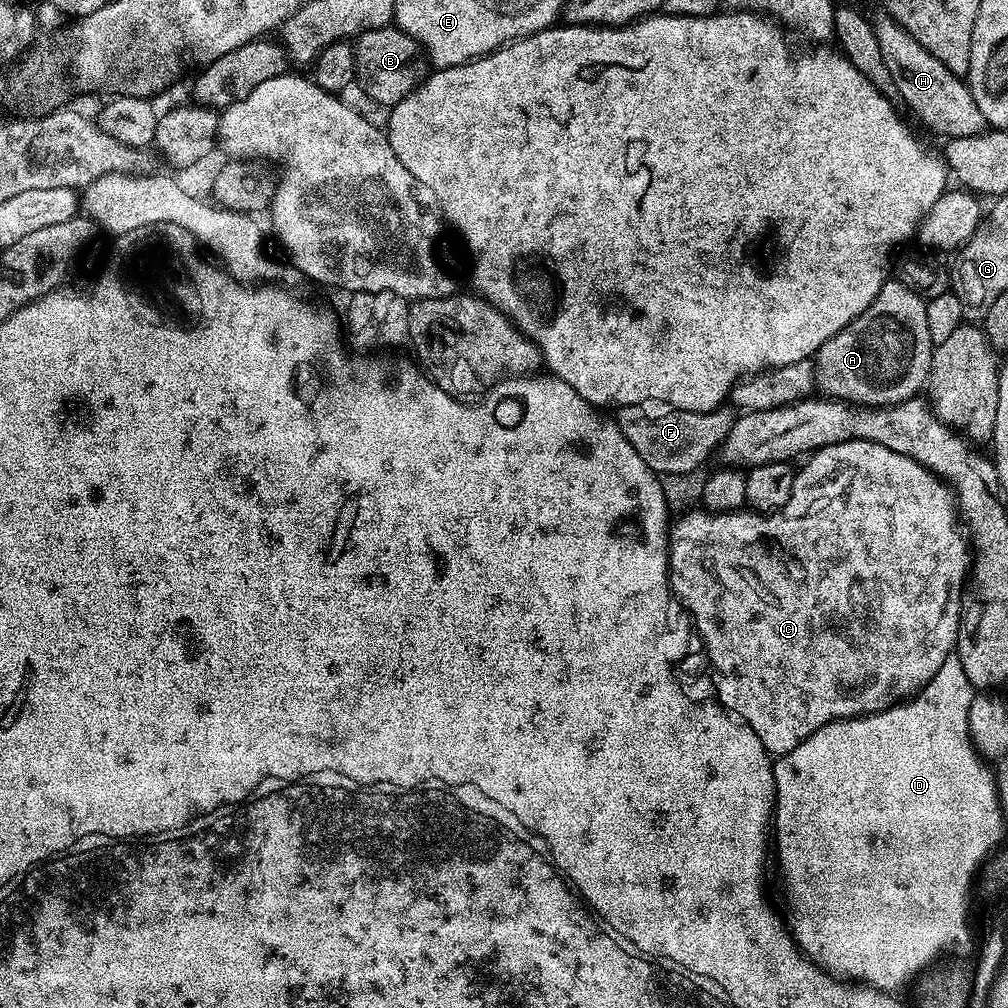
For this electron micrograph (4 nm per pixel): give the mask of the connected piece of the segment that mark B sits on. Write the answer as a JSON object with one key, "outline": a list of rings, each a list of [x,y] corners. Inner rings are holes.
{"outline":[[[389,26],[361,32],[355,37],[354,47],[356,84],[374,103],[385,104],[385,109],[390,110],[398,102],[402,102],[402,98],[409,96],[425,75],[426,60],[420,43],[407,36],[401,28]]]}

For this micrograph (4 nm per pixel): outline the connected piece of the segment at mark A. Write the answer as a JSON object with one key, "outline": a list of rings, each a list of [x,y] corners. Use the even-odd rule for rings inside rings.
{"outline":[[[895,278],[885,280],[882,290],[878,290],[878,298],[874,298],[874,302],[870,302],[870,306],[862,310],[862,314],[855,316],[846,327],[838,330],[838,334],[834,334],[816,351],[816,388],[829,398],[846,400],[850,404],[869,408],[885,408],[888,404],[919,397],[928,382],[934,347],[926,310],[925,297],[910,290],[910,286],[902,286],[902,282]]]}

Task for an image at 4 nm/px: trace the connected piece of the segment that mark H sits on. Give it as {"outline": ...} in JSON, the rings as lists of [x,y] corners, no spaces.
{"outline":[[[880,10],[877,13],[870,21],[878,46],[881,47],[882,61],[890,70],[890,77],[896,86],[895,95],[912,107],[926,127],[933,128],[936,132],[945,132],[945,137],[976,136],[985,131],[982,110],[978,110],[967,83],[961,77],[955,76],[942,62],[938,62],[938,58],[934,58],[934,54],[926,50],[926,46],[918,43],[887,12]]]}

